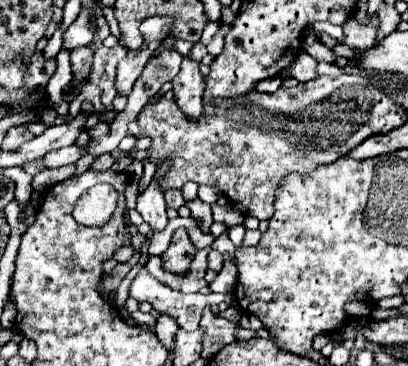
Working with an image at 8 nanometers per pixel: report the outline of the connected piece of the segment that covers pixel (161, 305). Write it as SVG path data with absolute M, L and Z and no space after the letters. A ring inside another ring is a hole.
M145 269L135 277L129 289L129 297L137 299L139 303L149 301L159 313L171 313L173 319L177 319L177 325L185 331L195 331L201 321L201 313L206 305L220 305L228 300L231 293L179 293L165 285L161 285L157 279L153 279Z

